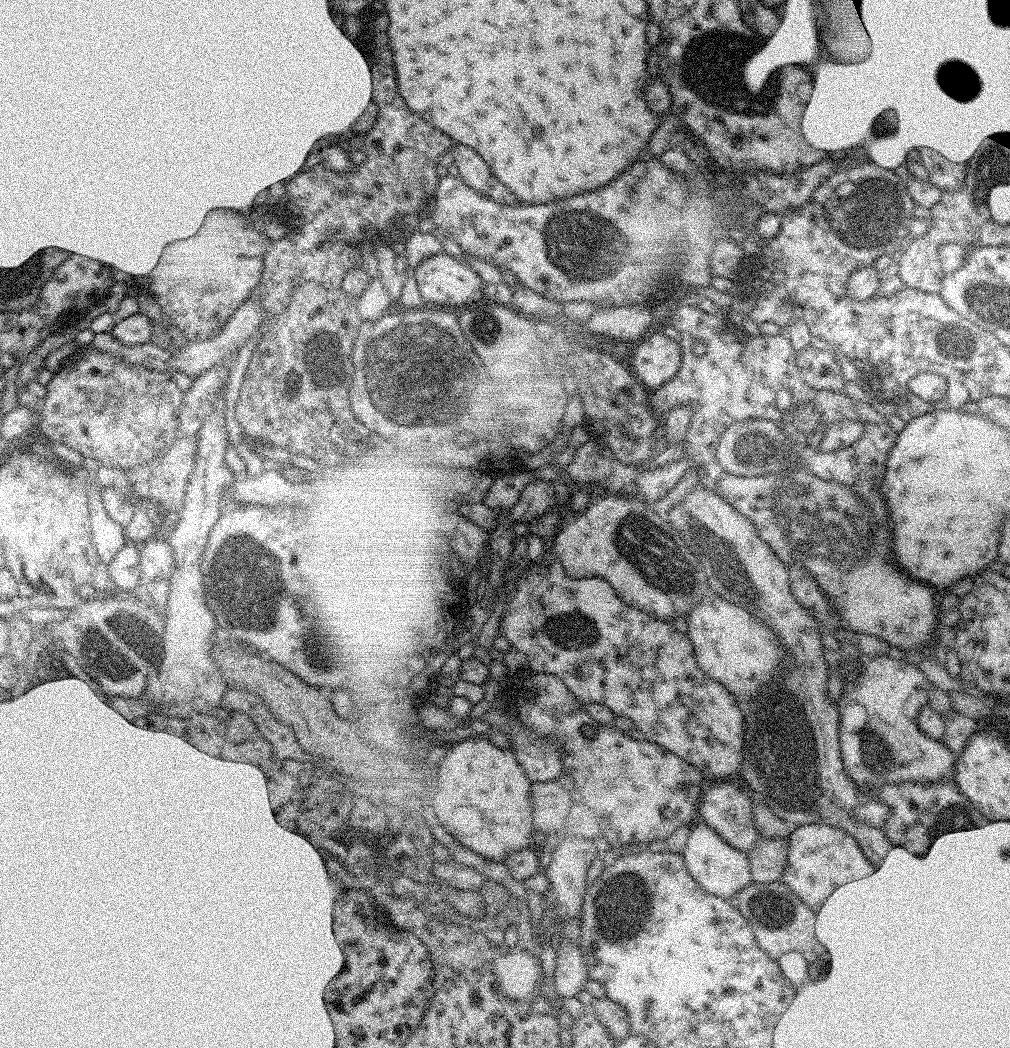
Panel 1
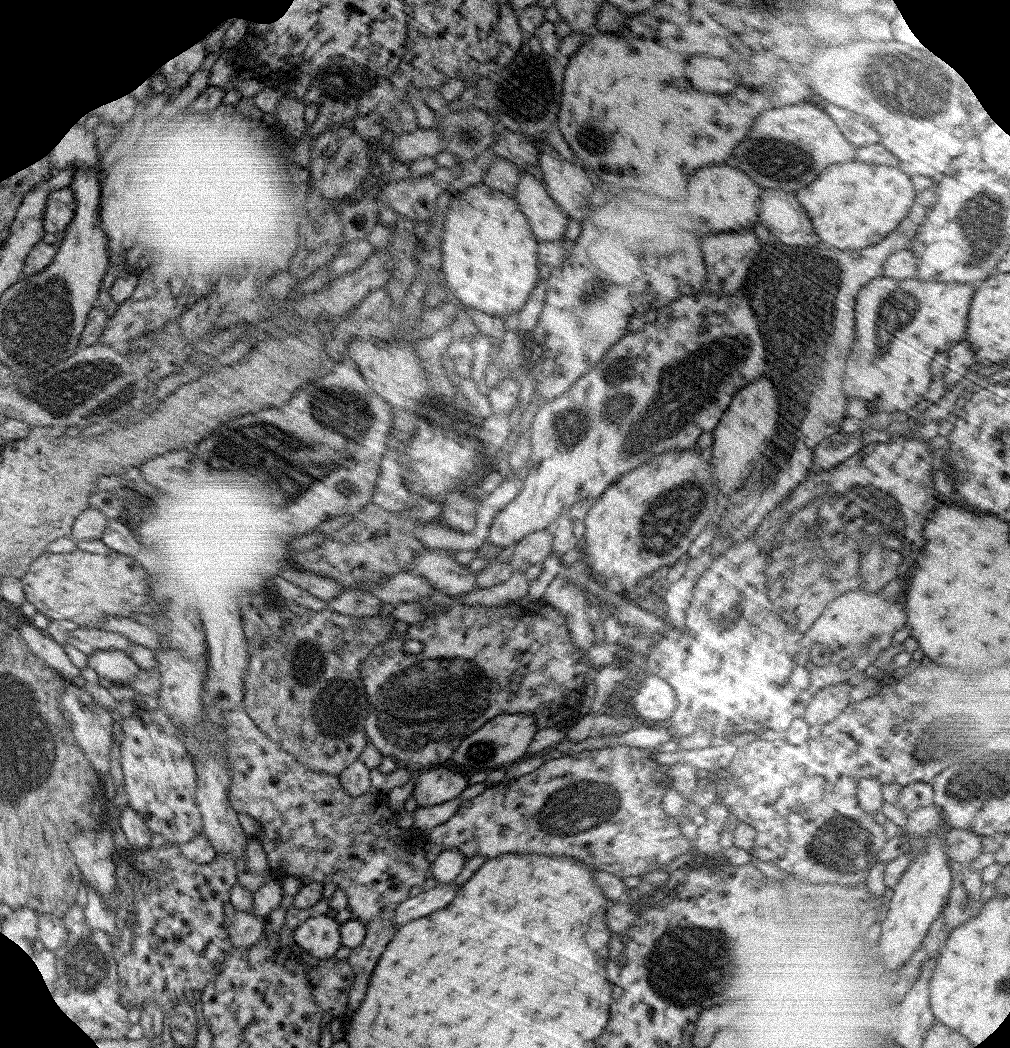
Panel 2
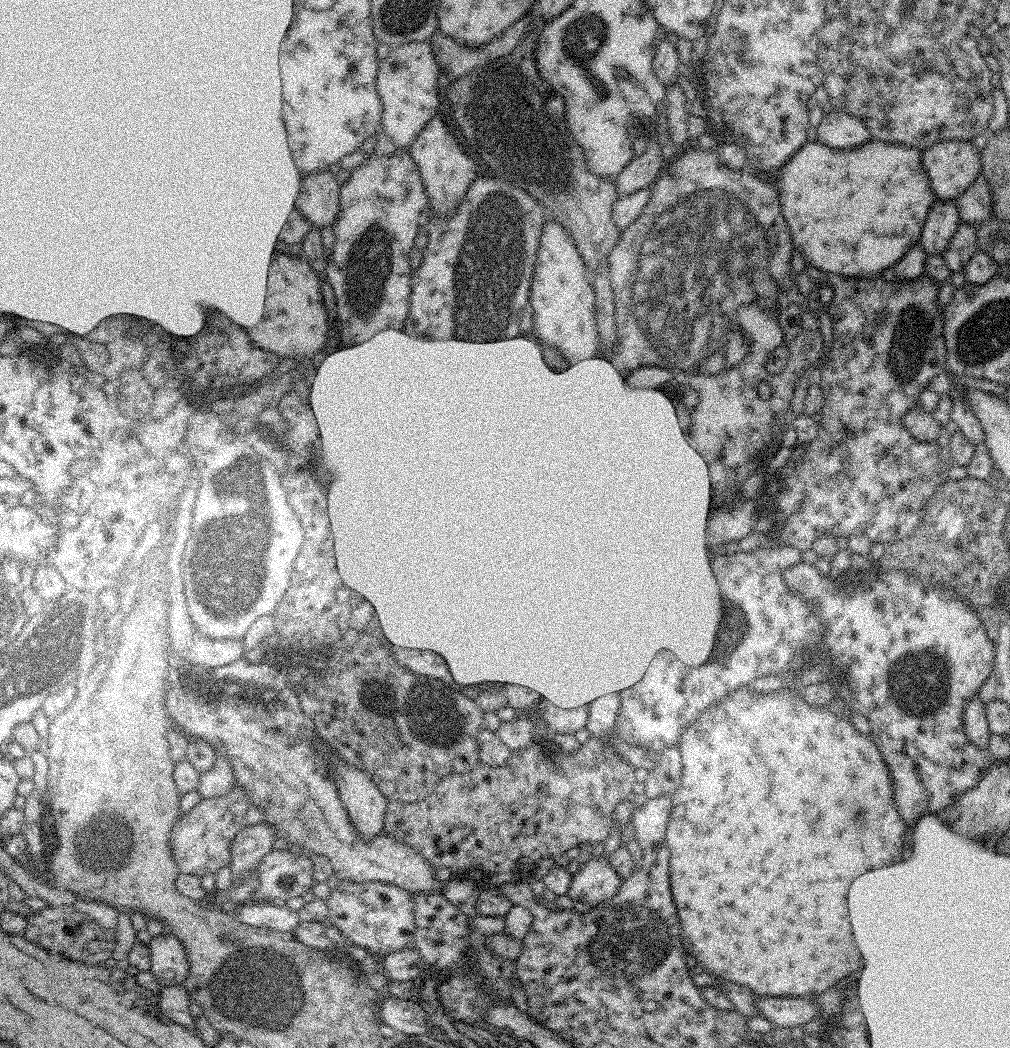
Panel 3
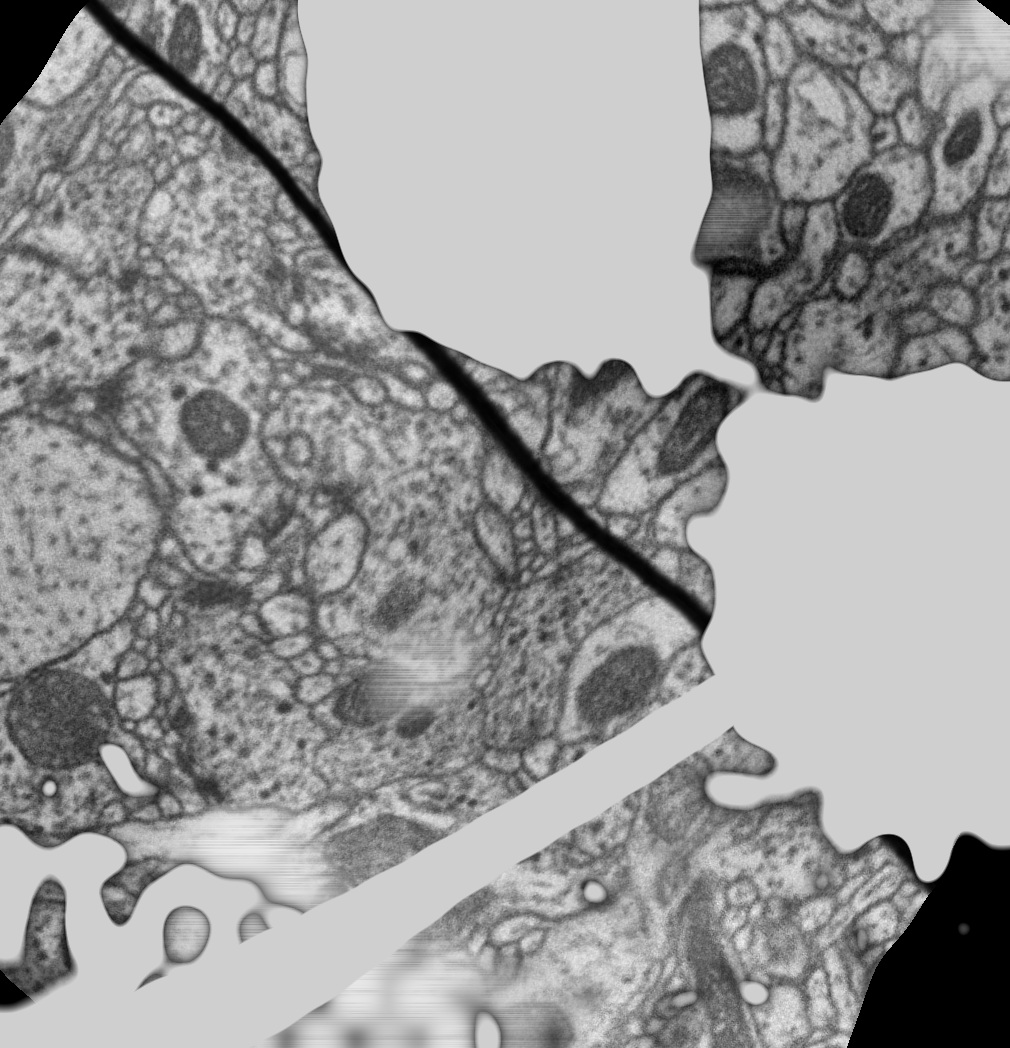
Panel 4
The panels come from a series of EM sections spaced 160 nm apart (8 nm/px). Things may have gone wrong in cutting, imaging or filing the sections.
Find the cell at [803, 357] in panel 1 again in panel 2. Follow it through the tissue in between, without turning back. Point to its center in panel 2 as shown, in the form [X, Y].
[828, 703]

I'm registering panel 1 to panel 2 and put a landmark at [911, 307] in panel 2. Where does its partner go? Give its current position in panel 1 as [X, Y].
[898, 771]

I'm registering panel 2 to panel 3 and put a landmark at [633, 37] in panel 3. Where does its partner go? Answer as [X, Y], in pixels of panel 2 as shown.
[935, 335]

